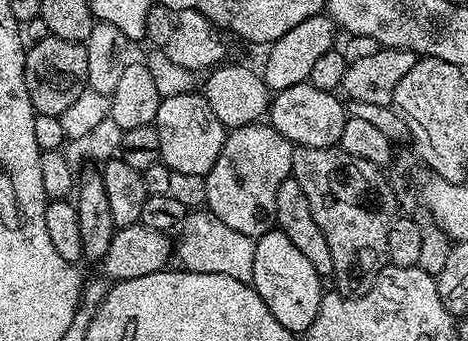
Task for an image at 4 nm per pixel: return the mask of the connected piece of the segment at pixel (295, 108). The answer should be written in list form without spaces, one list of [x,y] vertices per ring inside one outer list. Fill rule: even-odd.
[[[309,81],[292,85],[272,96],[267,122],[279,133],[283,133],[283,137],[287,137],[287,141],[294,147],[336,147],[343,137],[343,125],[347,118],[346,104],[341,104],[336,97],[334,92],[317,89]]]

